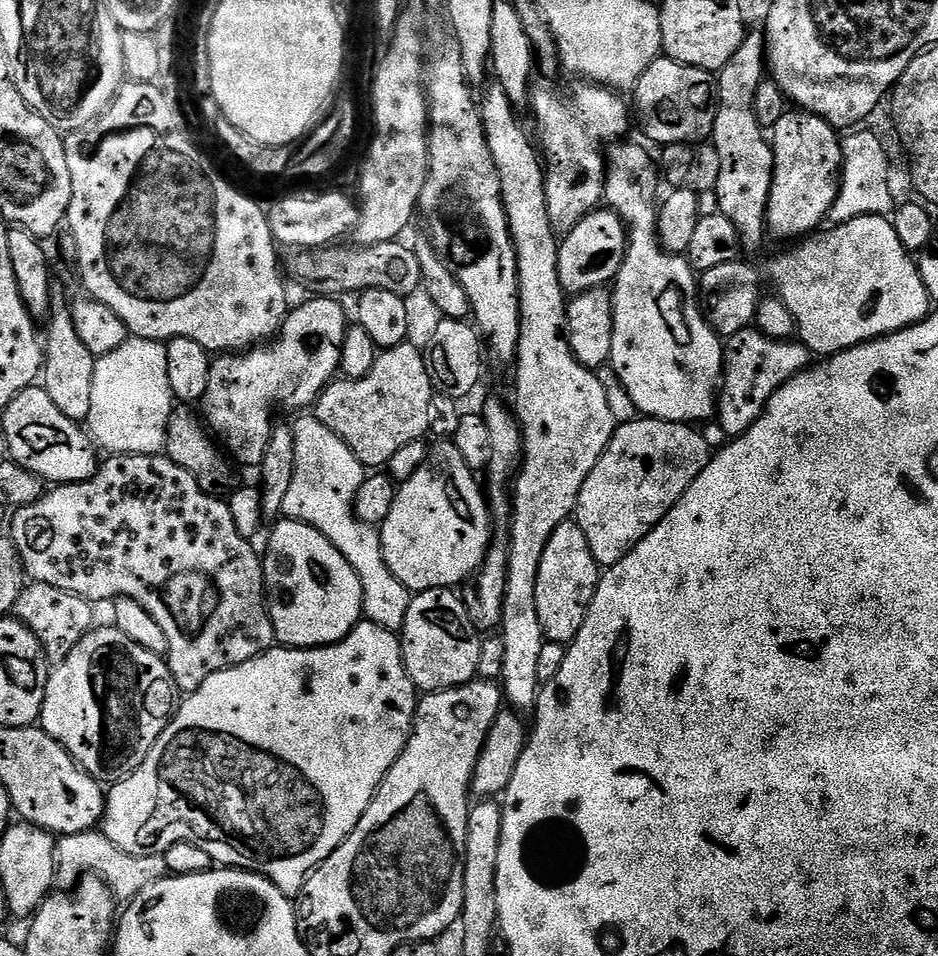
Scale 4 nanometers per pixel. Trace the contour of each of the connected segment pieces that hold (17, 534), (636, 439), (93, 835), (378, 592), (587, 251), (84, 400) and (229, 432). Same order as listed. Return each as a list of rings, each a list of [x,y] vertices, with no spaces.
[[[112,454],[107,459],[105,464],[103,461],[97,467],[90,479],[80,484],[57,484],[49,487],[37,500],[21,504],[13,511],[16,513],[12,516],[10,538],[20,554],[20,560],[24,563],[27,579],[46,586],[58,586],[58,590],[78,594],[89,602],[97,602],[96,600],[112,602],[122,596],[134,598],[134,602],[142,605],[146,614],[150,614],[150,618],[154,618],[154,622],[158,622],[158,626],[162,626],[162,630],[166,633],[168,669],[172,672],[177,689],[184,694],[196,692],[202,686],[202,682],[206,682],[206,678],[227,668],[233,668],[235,664],[250,662],[254,657],[268,652],[277,643],[277,638],[268,613],[262,556],[259,551],[255,552],[252,549],[253,541],[249,537],[238,534],[238,526],[234,526],[234,514],[230,514],[227,503],[221,497],[204,492],[191,473],[176,465],[164,454],[154,456]]]
[[[637,418],[617,427],[602,458],[598,458],[594,470],[590,470],[590,478],[586,478],[574,513],[576,525],[586,534],[590,554],[594,554],[601,569],[607,570],[622,562],[622,558],[626,558],[626,554],[630,554],[630,550],[634,550],[634,546],[638,546],[638,542],[642,542],[642,538],[646,538],[646,534],[650,534],[650,530],[658,526],[665,514],[683,498],[694,478],[702,474],[714,452],[708,447],[703,431],[696,430],[687,424],[651,418]]]
[[[93,830],[82,834],[61,836],[56,843],[55,885],[61,891],[71,891],[84,873],[97,874],[108,885],[119,901],[127,902],[136,897],[146,886],[167,875],[168,867],[161,853],[130,855],[110,842],[103,831]]]
[[[304,414],[300,421],[295,421],[292,433],[294,434],[294,482],[290,482],[290,490],[286,493],[283,515],[290,520],[300,520],[304,524],[311,524],[319,530],[330,543],[337,548],[346,558],[347,562],[360,576],[362,594],[364,595],[363,619],[370,624],[377,624],[386,630],[399,633],[404,627],[406,610],[410,606],[413,593],[408,591],[407,586],[386,566],[384,547],[380,541],[379,531],[373,525],[362,522],[356,517],[356,495],[362,486],[366,475],[364,465],[358,462],[358,458],[315,415]]]
[[[611,210],[592,212],[560,240],[558,278],[565,293],[575,294],[611,285],[628,249],[628,226],[619,213]]]
[[[60,298],[53,299],[52,310],[46,321],[48,336],[43,341],[44,367],[42,369],[42,387],[46,394],[66,418],[77,422],[87,421],[90,414],[90,394],[94,391],[94,370],[97,357],[91,352],[82,338],[78,336],[78,326],[72,317],[71,307],[63,304]]]
[[[320,298],[324,300],[308,300],[305,304],[300,304],[289,311],[288,317],[284,319],[284,325],[281,326],[280,331],[276,333],[275,337],[259,346],[253,346],[245,351],[237,352],[235,354],[220,354],[215,357],[210,366],[210,379],[206,385],[206,394],[202,401],[202,420],[210,429],[211,435],[226,449],[227,455],[231,457],[237,465],[252,464],[258,466],[262,462],[262,458],[266,454],[266,446],[272,437],[272,430],[274,427],[274,419],[272,415],[275,414],[276,408],[304,408],[300,410],[308,410],[316,403],[316,399],[324,392],[324,387],[331,384],[337,373],[340,372],[340,359],[342,358],[342,346],[344,339],[350,327],[348,316],[344,313],[344,308],[339,304],[339,299],[336,298]]]

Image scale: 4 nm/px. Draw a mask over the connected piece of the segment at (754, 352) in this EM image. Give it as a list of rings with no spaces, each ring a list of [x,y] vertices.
[[[754,326],[743,328],[738,334],[727,337],[724,345],[724,374],[716,398],[716,416],[728,437],[746,434],[766,410],[770,398],[790,378],[803,372],[813,363],[814,353],[799,338],[777,340],[759,332]]]

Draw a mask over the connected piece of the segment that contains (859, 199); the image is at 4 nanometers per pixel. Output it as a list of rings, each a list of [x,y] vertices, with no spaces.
[[[852,130],[843,137],[844,170],[840,173],[840,193],[828,212],[833,225],[845,224],[863,216],[887,217],[893,211],[892,184],[888,181],[888,152],[872,132]]]

